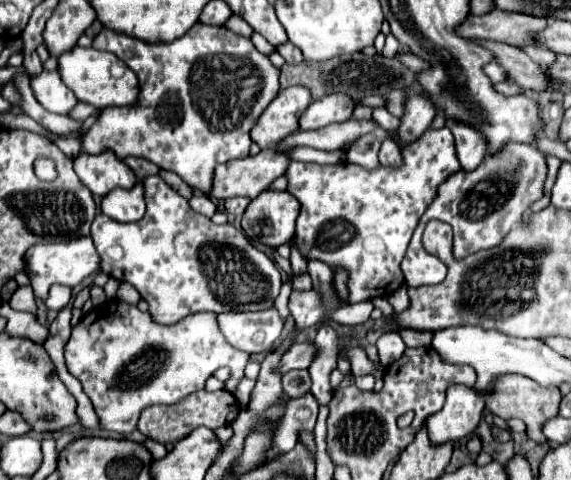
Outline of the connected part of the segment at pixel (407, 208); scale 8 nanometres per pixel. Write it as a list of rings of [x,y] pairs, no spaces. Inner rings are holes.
[[[447,127],[443,129],[427,129],[419,139],[407,143],[407,145],[401,145],[401,159],[403,163],[399,167],[385,167],[385,165],[379,165],[375,169],[365,169],[361,165],[355,165],[355,163],[349,163],[349,161],[339,161],[339,163],[333,163],[333,165],[319,165],[319,163],[291,163],[289,169],[285,171],[285,177],[287,177],[287,191],[297,197],[297,201],[301,203],[301,213],[297,217],[297,231],[295,231],[295,237],[293,241],[297,243],[301,255],[305,259],[321,259],[325,261],[329,267],[335,267],[335,265],[345,265],[349,269],[349,301],[351,303],[359,303],[359,301],[367,301],[367,299],[373,299],[373,297],[387,297],[391,295],[397,287],[403,285],[403,273],[401,273],[401,259],[405,257],[405,251],[407,251],[407,245],[413,237],[413,231],[419,223],[419,217],[425,213],[425,209],[429,207],[429,201],[433,201],[433,197],[437,195],[437,187],[441,185],[441,181],[445,181],[445,177],[451,177],[453,173],[457,173],[459,167],[459,161],[457,161],[457,155],[455,155],[455,141],[453,141],[453,135]]]

